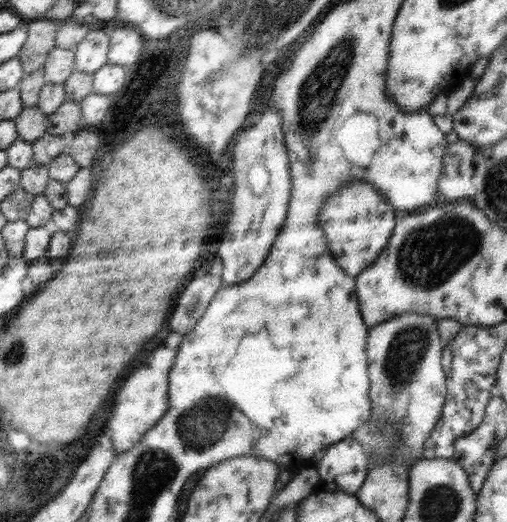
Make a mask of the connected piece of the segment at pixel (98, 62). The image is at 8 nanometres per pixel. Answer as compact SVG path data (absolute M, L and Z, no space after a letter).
M97 27L89 30L84 40L74 50L76 68L85 73L95 73L108 63L109 36Z

